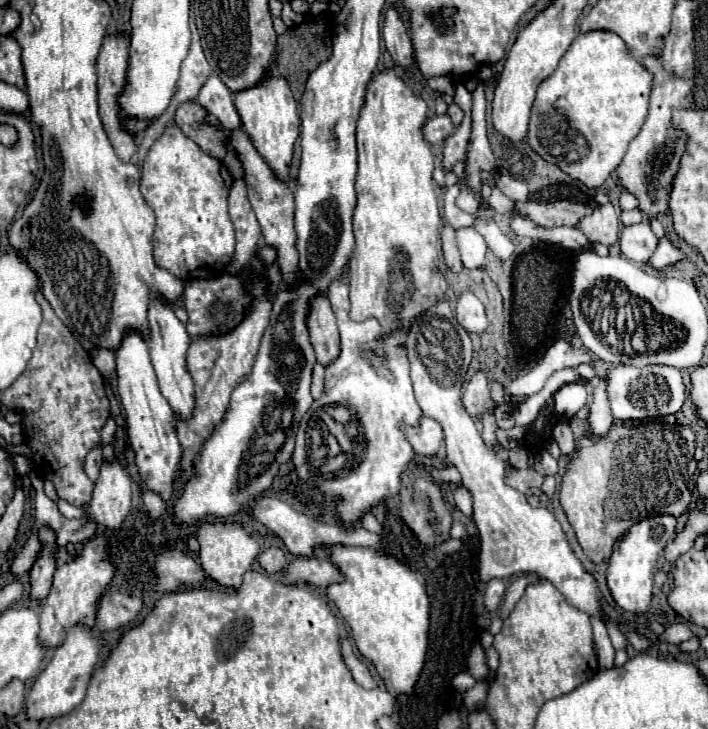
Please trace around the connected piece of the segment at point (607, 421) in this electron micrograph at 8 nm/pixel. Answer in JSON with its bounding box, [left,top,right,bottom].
[588,378,614,438]

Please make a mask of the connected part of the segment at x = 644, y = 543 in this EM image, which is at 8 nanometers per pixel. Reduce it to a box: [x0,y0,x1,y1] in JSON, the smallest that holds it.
[606,516,676,614]

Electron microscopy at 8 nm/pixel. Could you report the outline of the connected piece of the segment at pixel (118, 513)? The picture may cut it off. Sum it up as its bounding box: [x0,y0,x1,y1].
[86,460,132,532]

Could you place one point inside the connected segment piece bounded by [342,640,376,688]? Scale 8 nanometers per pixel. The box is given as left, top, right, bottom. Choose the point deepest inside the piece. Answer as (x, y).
(360, 673)

